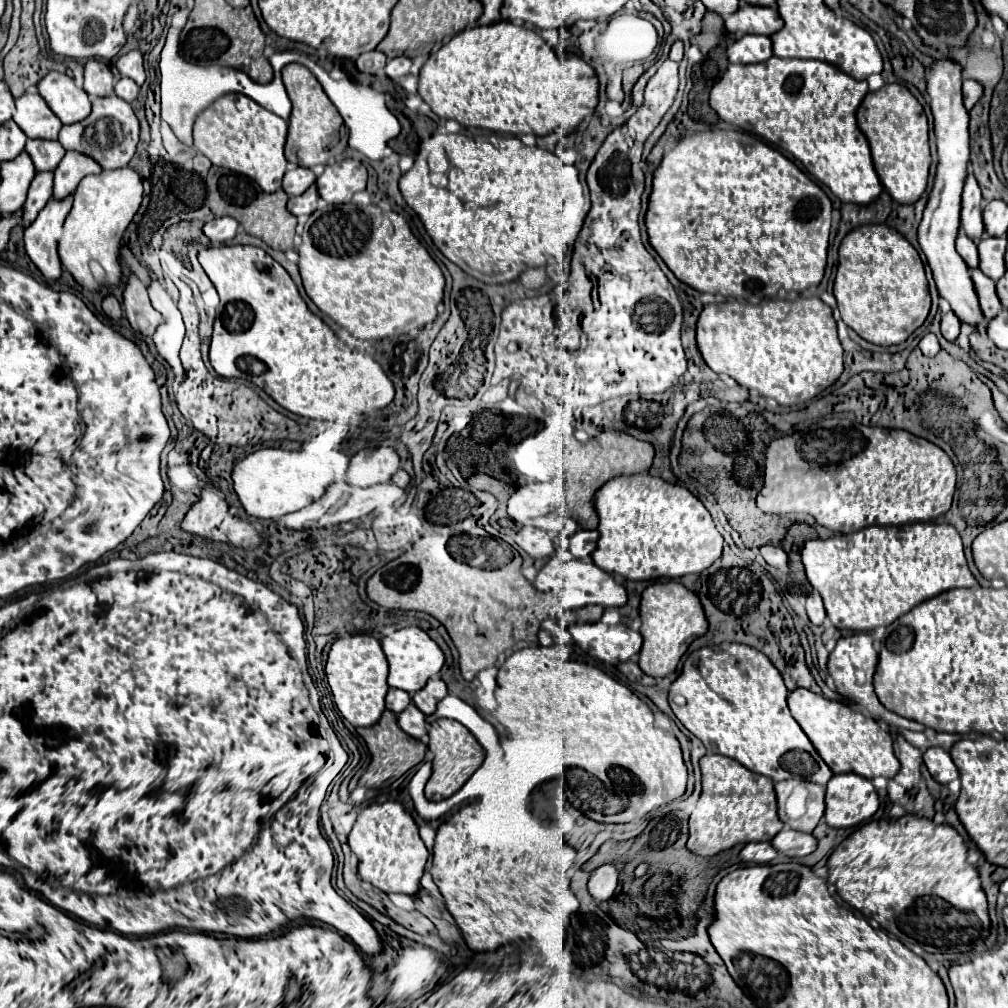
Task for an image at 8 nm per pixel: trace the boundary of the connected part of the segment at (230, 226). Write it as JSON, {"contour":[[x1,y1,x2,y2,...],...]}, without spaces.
{"contour":[[222,216,206,222,202,230,214,244,224,244,236,236,236,228,238,228,238,222,234,218]]}

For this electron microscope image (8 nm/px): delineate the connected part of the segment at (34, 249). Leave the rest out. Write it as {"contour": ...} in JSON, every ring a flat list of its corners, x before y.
{"contour":[[72,196,64,200,50,200,38,218,24,230,24,248,36,268,48,280,58,280,62,274,58,250,56,250,56,236,62,230,62,224,70,212]]}

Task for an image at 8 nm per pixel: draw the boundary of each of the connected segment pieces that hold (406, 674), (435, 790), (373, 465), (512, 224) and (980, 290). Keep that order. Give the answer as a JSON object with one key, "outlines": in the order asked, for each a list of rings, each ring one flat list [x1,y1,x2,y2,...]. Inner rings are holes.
{"outlines":[[[408,626,408,628,396,630,394,634,386,636,382,640,382,650,384,650,384,654,388,658,388,664,390,664,388,686,406,690,408,694,418,692,428,682,430,676,440,672,440,668,444,664,444,654,438,648,438,644,418,626]],[[436,720,430,724,428,728,428,748,434,752,434,760,432,760,432,776,426,784,426,798,428,800,444,800,452,794,456,794,456,790,480,768,482,760,484,760,484,750,478,744,478,740,456,720]],[[382,446,376,450,362,450,350,458,346,482,352,486,374,486,388,482,400,468,400,458,394,448]],[[460,130,458,134,432,134,420,144,420,150,416,154,414,166,402,174,400,178,400,192,406,200,406,204,420,216,426,232,430,234,432,242,438,246,438,250,454,264,458,264,466,274,486,282,486,284,506,284,516,280,524,270,532,266,546,266,548,258,562,258,566,250,574,244,584,216,590,210,590,198,582,190,582,184,578,180,578,170,574,166,564,164,554,152,538,146,524,146,516,136,502,136,502,134,470,134,468,130]],[[970,268,970,276,974,282,976,294,978,294,978,302,980,302,984,320,990,322,990,318,994,318,1002,310,1002,304,996,296,996,284,990,278,986,278,986,274,982,274,982,270,978,270,978,268]]]}

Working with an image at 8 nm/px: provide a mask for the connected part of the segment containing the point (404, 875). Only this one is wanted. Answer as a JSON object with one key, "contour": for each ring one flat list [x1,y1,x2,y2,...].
{"contour":[[398,802,370,804,362,808,350,836,348,844,352,852,358,856,358,874,362,880,370,882,378,890,390,894,418,894,420,878,424,874,424,866,428,860,428,850,418,834,418,826,412,814]]}

